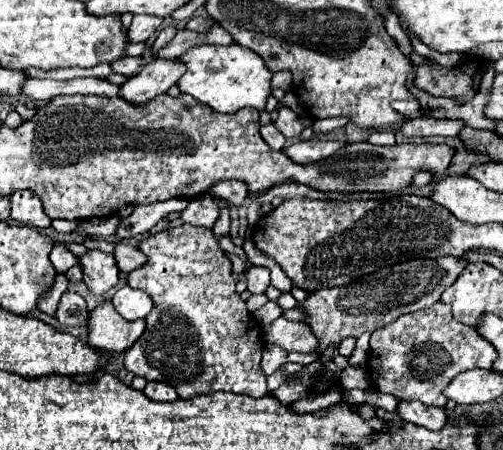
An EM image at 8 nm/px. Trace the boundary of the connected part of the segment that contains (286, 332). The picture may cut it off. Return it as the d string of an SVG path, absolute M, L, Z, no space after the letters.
M277 318L269 326L263 326L263 334L267 342L273 342L283 350L297 350L307 354L317 348L317 338L311 334L309 326L289 322L285 318Z

